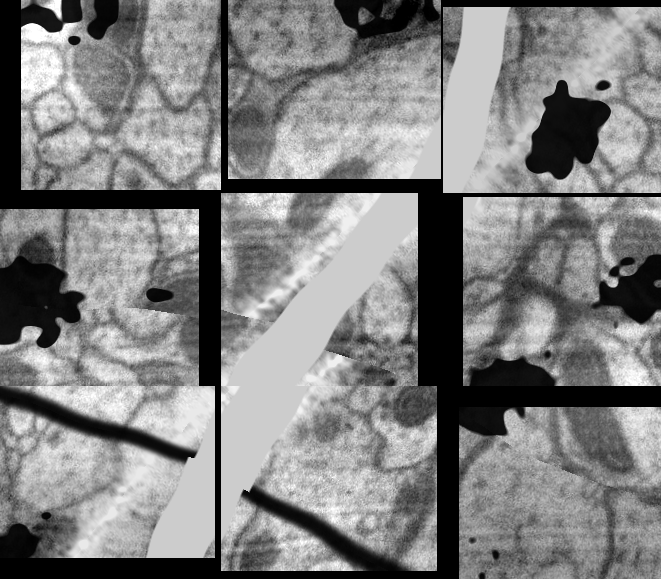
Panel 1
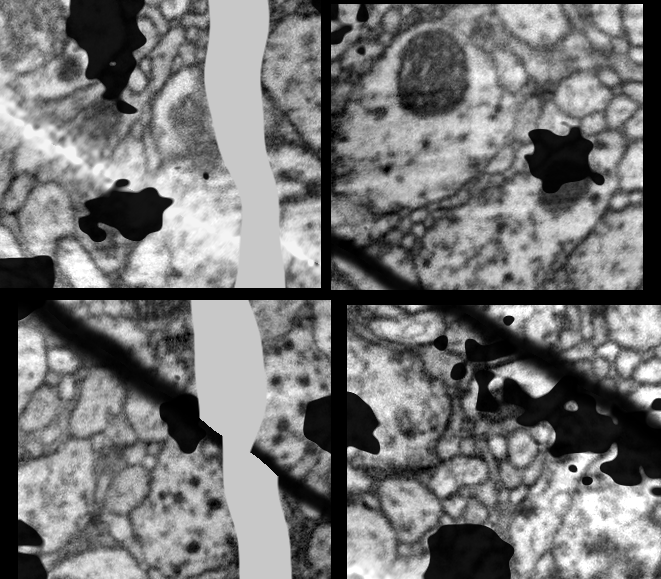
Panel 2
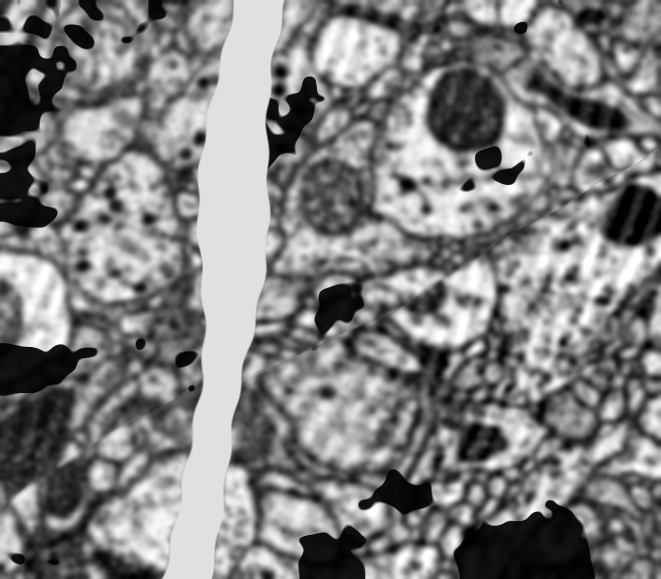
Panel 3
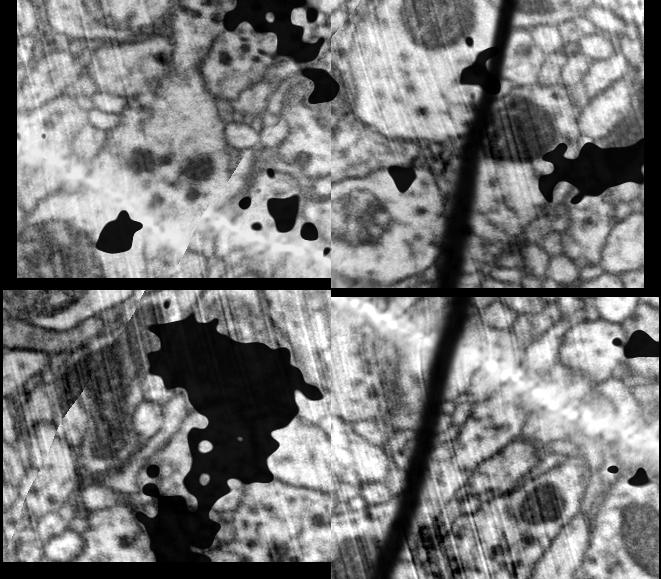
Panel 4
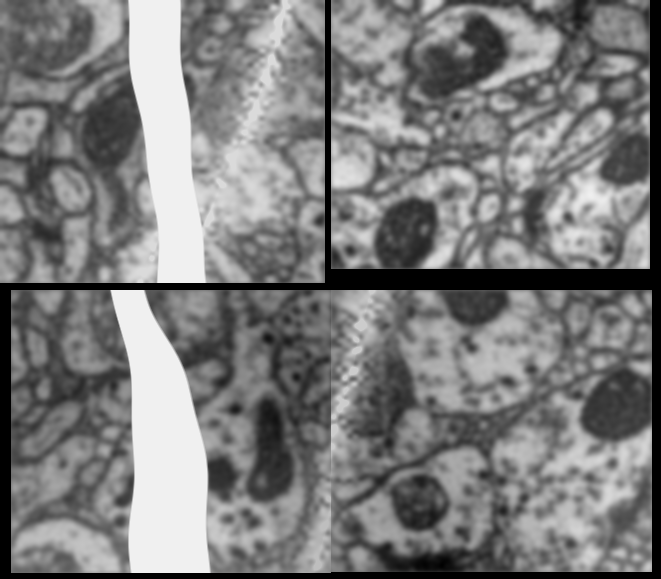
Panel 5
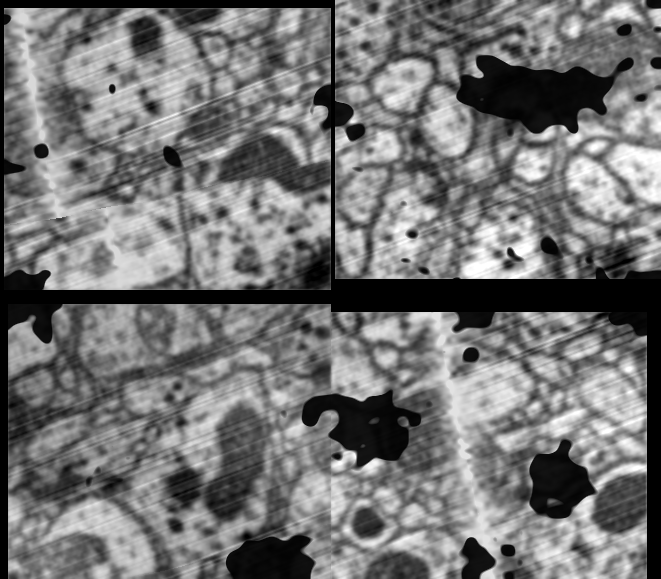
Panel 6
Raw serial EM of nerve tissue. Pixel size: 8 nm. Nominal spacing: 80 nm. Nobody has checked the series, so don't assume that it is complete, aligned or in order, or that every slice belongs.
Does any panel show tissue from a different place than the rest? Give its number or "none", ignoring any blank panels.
1

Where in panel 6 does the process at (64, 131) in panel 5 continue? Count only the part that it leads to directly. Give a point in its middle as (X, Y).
(446, 58)

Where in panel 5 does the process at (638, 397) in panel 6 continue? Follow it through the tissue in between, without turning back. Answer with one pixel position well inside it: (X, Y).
(615, 27)

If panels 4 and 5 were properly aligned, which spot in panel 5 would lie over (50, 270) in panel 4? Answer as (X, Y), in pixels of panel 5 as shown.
(37, 19)

